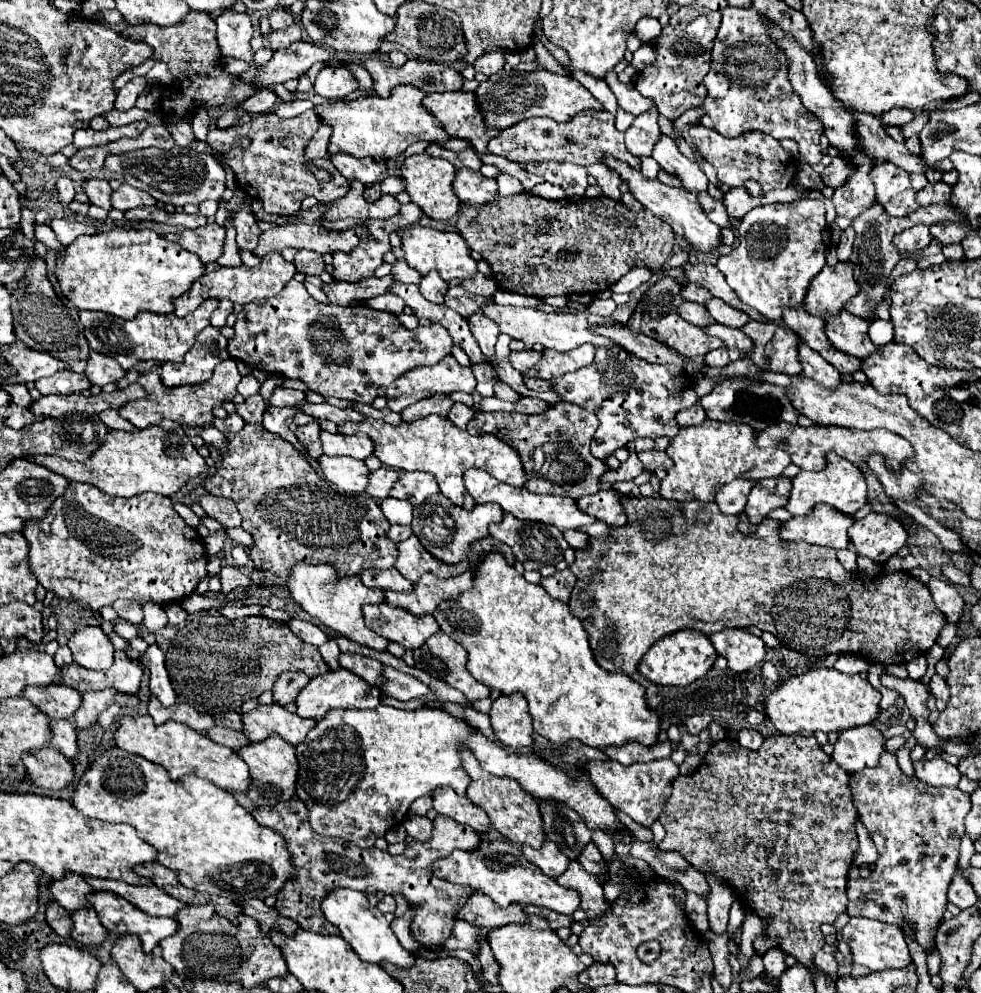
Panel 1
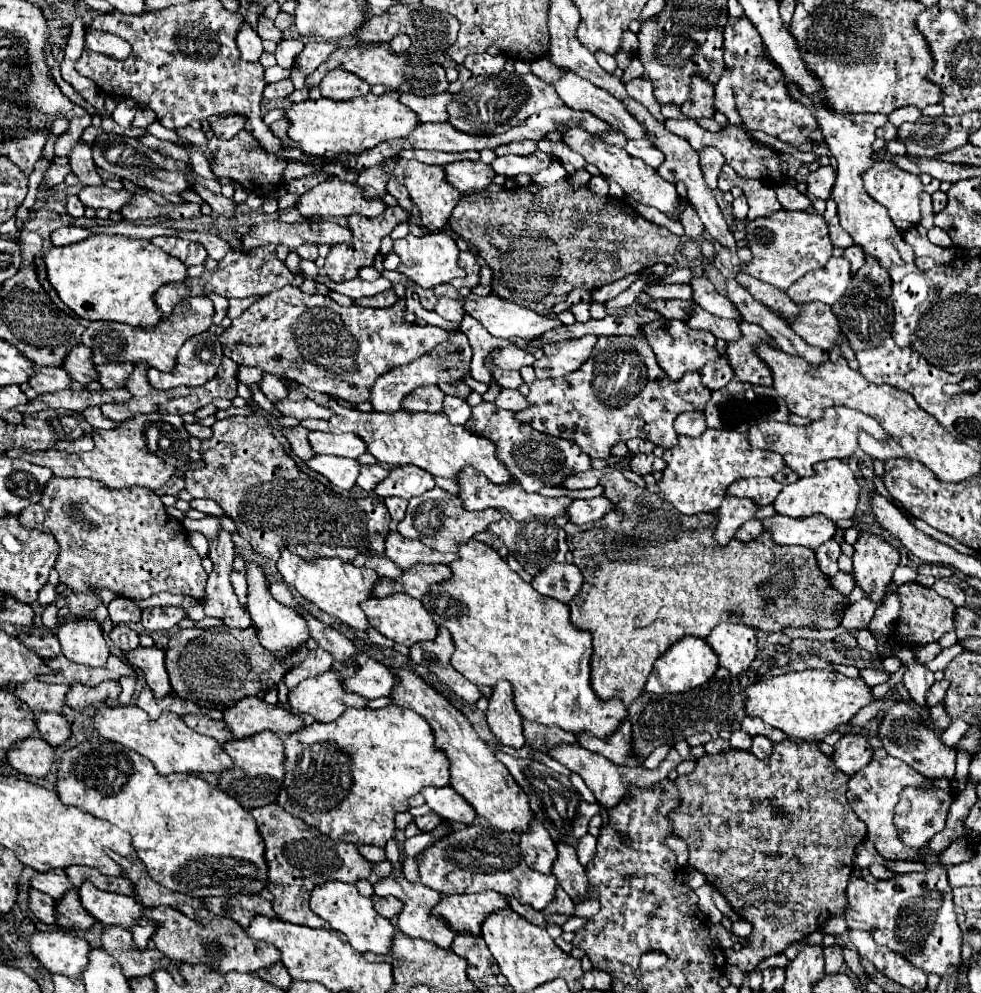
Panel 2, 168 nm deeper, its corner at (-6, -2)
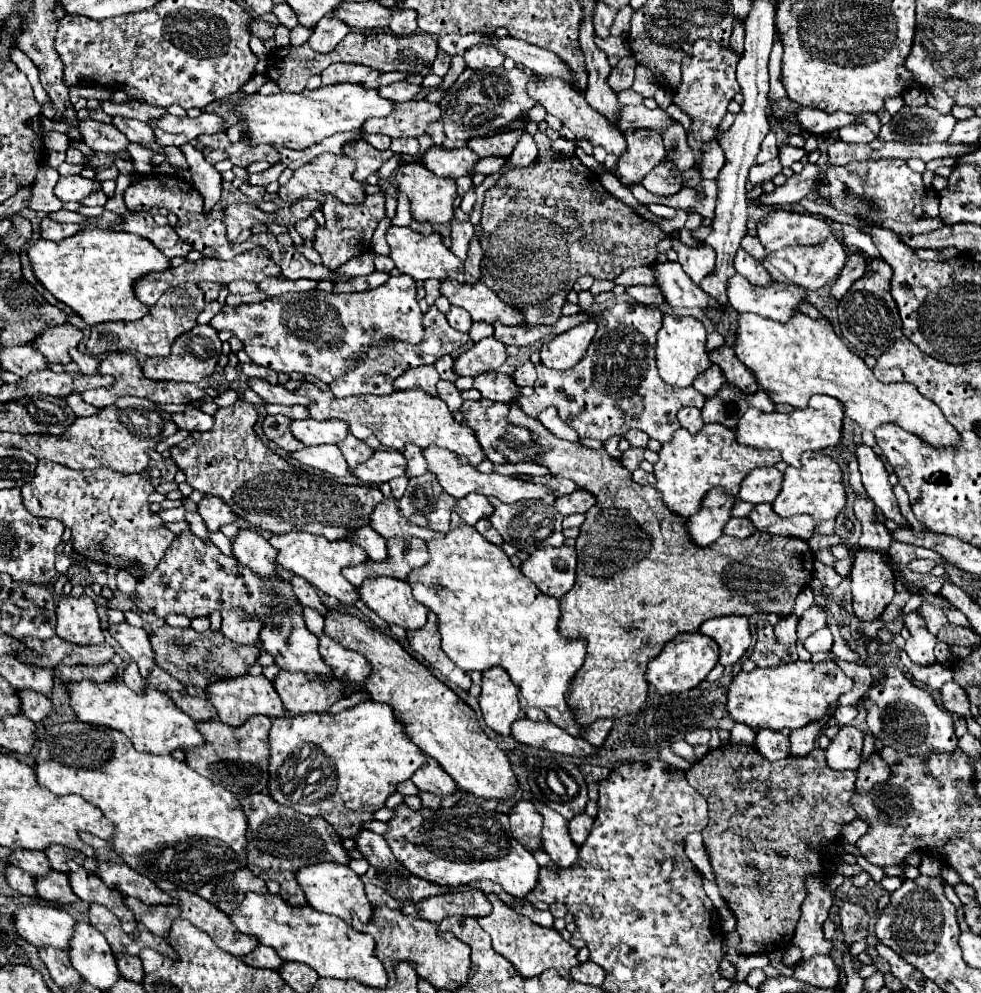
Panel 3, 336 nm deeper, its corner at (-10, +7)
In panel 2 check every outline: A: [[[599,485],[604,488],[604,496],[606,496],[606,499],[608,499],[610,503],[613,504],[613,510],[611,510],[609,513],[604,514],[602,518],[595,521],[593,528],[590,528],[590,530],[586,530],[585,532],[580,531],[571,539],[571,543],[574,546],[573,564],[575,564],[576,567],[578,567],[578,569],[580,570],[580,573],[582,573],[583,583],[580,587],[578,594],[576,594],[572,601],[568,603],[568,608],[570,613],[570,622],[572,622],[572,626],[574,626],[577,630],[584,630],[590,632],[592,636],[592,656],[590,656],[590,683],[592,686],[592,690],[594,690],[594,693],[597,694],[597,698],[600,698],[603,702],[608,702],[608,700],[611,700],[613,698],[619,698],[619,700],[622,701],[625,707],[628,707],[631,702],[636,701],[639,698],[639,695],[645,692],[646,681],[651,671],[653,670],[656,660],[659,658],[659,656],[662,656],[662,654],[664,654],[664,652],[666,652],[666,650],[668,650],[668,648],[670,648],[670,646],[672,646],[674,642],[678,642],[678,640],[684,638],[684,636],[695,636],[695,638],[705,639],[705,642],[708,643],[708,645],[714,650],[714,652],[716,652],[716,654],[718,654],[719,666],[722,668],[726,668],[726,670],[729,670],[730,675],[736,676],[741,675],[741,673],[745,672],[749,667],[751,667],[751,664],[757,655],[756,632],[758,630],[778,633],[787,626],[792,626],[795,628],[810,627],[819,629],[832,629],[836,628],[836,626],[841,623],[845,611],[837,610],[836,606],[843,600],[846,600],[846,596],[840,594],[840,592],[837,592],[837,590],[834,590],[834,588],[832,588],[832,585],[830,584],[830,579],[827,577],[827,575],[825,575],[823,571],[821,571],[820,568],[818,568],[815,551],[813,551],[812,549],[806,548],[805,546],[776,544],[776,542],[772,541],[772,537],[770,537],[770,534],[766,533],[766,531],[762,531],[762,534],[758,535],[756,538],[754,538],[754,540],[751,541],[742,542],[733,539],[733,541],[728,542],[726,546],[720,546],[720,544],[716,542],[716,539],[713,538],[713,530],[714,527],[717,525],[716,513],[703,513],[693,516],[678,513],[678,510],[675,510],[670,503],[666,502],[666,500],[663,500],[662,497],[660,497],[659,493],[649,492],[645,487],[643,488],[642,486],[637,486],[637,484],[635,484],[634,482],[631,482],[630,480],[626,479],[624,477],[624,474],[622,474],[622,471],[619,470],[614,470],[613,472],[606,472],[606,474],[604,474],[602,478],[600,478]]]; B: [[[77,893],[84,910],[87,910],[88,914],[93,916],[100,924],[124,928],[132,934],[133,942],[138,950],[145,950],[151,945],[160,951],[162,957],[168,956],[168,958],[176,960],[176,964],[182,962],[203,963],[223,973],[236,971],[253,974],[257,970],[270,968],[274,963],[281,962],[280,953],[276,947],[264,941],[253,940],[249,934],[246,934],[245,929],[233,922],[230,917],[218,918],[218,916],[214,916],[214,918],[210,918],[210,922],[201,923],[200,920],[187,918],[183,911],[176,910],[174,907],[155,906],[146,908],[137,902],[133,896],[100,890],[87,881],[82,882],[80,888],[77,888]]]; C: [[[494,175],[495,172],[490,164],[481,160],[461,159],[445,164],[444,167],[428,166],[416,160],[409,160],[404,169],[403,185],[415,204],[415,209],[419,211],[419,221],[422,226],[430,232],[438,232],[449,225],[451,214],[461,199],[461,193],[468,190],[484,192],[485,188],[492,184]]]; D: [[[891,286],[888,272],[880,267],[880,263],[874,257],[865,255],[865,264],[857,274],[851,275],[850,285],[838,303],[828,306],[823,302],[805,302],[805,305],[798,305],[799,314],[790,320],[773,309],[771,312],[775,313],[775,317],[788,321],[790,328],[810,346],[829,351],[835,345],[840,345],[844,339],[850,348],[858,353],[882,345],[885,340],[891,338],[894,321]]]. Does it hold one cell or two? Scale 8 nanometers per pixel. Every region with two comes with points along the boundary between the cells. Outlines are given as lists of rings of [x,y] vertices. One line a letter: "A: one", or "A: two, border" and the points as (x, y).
A: two, border (756, 631), (749, 625), (721, 621), (704, 638)
B: two, border (144, 907), (142, 913), (156, 924), (156, 929), (149, 941), (151, 944)
C: two, border (444, 167), (446, 179), (460, 193)
D: two, border (831, 306), (833, 315), (838, 322), (842, 339)

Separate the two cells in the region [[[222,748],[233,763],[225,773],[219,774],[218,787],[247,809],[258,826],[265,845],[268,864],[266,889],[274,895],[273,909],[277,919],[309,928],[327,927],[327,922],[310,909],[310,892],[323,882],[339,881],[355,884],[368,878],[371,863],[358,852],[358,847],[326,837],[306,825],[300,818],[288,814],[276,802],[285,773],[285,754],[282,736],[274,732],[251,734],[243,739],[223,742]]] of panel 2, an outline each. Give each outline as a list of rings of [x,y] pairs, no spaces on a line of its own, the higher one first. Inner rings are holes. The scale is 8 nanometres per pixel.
[[[265,731],[251,734],[250,737],[243,739],[223,742],[222,748],[230,756],[233,765],[230,769],[225,770],[225,773],[219,774],[217,788],[229,794],[231,798],[234,798],[247,810],[275,803],[285,773],[282,736]]]
[[[277,802],[248,811],[254,817],[265,845],[268,864],[266,889],[274,895],[273,909],[277,919],[309,928],[327,927],[327,922],[310,909],[310,892],[323,882],[355,884],[357,880],[368,878],[370,861],[360,855],[356,845],[326,837],[319,830],[307,826],[302,819],[288,814]]]

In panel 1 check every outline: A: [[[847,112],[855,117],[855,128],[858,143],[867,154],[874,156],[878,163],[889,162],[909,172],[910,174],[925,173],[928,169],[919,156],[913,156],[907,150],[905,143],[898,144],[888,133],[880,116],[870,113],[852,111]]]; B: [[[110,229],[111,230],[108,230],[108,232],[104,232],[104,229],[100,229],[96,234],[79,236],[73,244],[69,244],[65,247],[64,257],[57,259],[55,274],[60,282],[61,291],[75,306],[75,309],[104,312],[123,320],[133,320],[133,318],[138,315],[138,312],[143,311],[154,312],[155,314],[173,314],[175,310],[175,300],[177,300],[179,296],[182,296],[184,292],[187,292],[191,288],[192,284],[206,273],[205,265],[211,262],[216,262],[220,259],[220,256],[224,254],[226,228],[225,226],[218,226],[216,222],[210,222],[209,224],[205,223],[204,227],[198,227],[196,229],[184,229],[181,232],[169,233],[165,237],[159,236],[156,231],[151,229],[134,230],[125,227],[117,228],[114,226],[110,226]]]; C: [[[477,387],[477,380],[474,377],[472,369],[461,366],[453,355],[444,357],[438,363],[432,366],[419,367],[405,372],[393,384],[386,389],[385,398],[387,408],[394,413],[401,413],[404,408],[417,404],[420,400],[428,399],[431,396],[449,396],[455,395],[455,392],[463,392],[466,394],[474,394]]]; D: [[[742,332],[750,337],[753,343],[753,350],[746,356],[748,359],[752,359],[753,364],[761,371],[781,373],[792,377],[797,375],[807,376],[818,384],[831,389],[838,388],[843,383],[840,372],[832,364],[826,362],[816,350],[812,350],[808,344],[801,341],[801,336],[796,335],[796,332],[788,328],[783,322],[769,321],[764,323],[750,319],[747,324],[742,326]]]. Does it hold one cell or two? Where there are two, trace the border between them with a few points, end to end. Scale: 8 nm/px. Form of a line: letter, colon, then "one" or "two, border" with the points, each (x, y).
A: one
B: two, border (164, 238), (176, 242), (185, 249), (195, 253), (204, 265)
C: one
D: two, border (801, 341), (797, 345), (799, 364), (802, 368), (801, 374)

